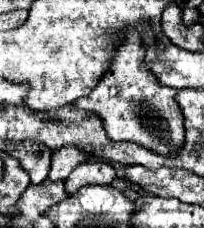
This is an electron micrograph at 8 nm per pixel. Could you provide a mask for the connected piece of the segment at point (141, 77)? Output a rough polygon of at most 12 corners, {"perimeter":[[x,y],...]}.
{"perimeter":[[130,30],[110,70],[72,104],[110,140],[178,156],[176,90],[142,66]]}

